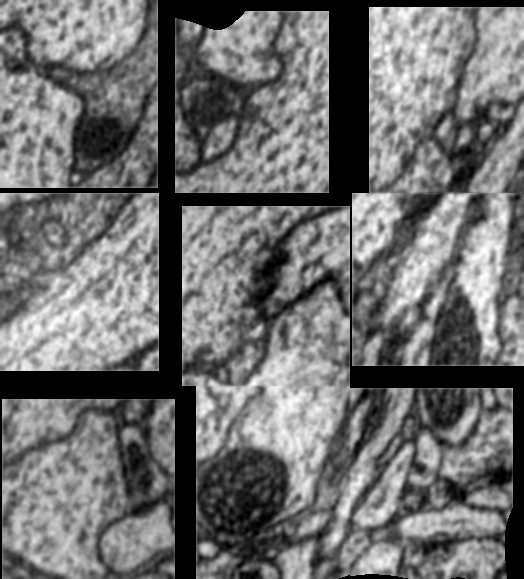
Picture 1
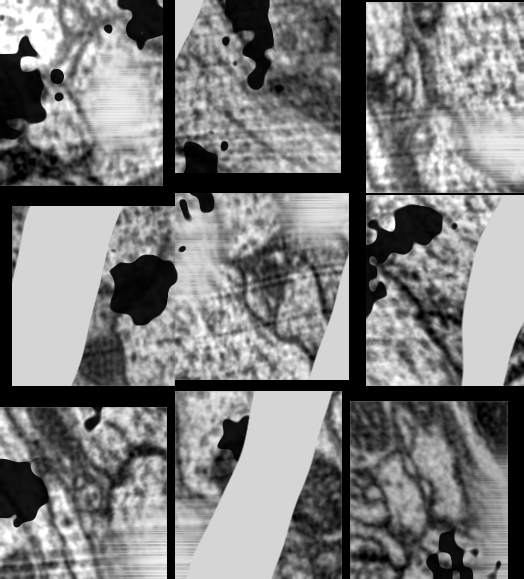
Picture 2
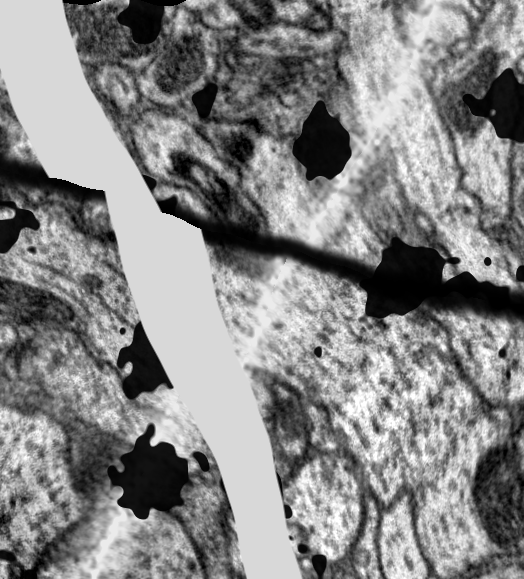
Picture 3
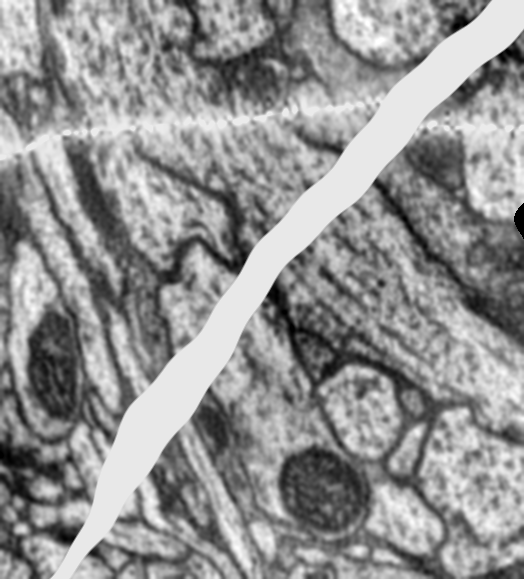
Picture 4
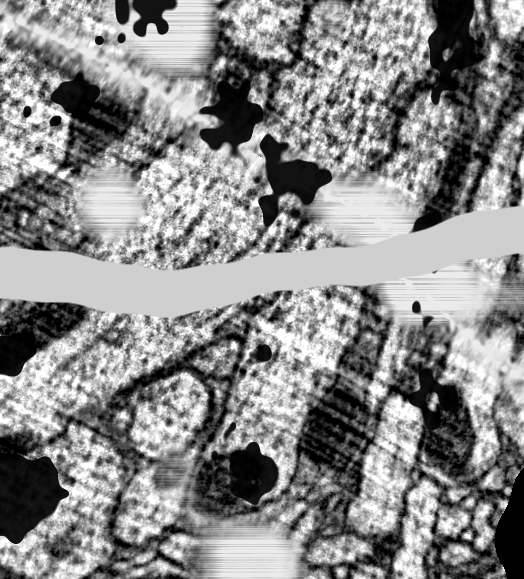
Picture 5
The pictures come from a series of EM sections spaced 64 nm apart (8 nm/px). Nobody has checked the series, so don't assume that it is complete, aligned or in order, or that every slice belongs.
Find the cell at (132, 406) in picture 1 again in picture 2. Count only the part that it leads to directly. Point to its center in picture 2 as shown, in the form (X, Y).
(71, 17)

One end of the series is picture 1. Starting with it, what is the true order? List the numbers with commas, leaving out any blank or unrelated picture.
1, 4, 2, 5, 3

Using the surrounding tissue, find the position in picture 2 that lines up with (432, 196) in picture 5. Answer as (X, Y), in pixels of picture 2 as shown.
(55, 411)

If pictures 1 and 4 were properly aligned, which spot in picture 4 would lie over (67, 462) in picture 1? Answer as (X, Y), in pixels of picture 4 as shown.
(483, 456)

